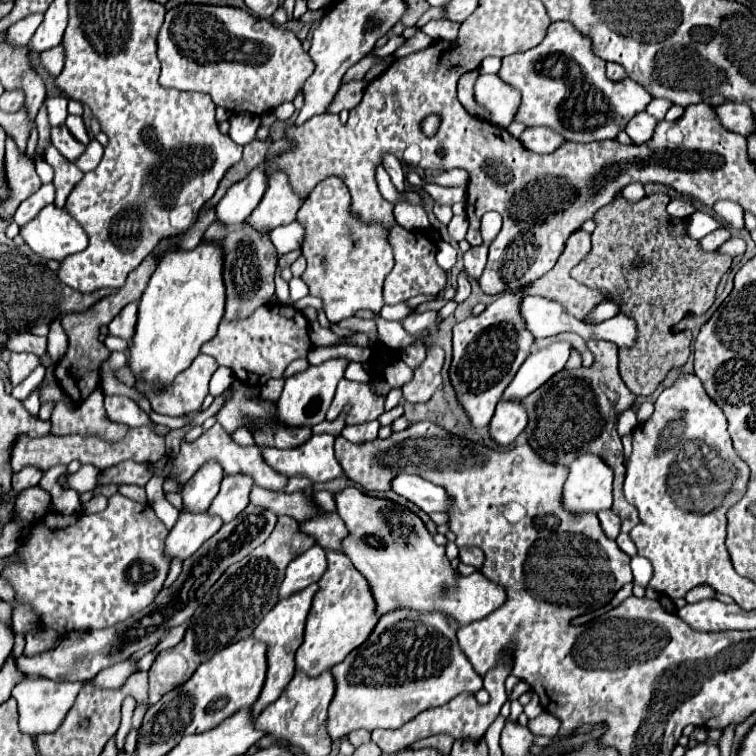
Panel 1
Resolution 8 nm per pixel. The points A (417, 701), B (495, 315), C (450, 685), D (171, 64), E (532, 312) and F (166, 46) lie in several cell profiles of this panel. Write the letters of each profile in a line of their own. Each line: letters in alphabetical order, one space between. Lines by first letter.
A C
B
D F
E

